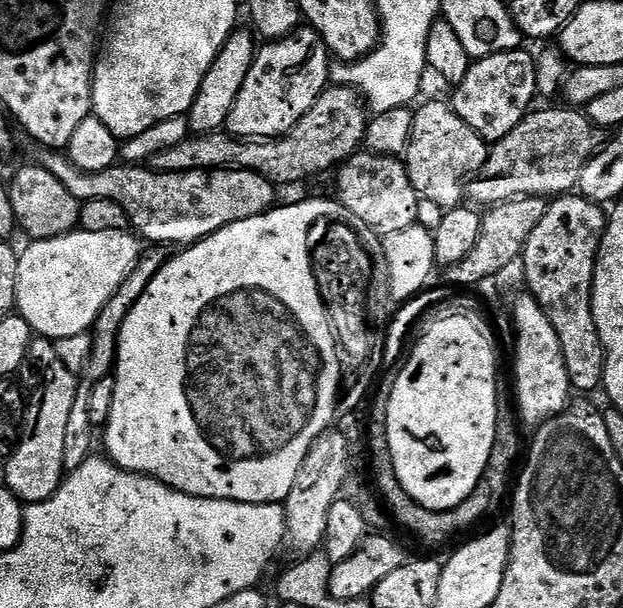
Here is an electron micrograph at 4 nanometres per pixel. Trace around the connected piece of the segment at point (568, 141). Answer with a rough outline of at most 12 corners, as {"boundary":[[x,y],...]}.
{"boundary":[[576,107],[537,108],[495,142],[467,200],[575,190],[606,133]]}

